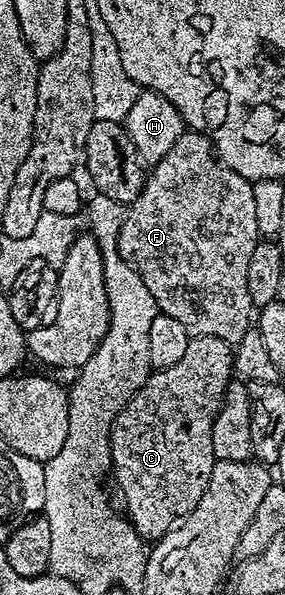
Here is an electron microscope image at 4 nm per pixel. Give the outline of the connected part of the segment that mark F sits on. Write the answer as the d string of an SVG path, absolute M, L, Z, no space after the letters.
M186 132L179 136L179 140L175 140L171 152L167 152L167 156L163 156L163 160L152 163L145 180L145 187L142 188L141 194L128 207L123 220L123 228L119 228L117 251L124 262L131 264L131 268L135 268L135 272L139 272L139 276L143 276L143 284L147 284L151 296L155 296L155 304L160 313L171 316L174 320L179 320L179 324L183 324L183 328L187 328L187 332L194 338L219 336L219 340L235 344L239 340L243 340L245 333L251 329L251 319L255 314L253 301L247 292L247 264L251 264L251 252L255 252L258 241L253 183L243 176L239 176L239 172L235 172L221 163L221 159L217 157L217 151L213 149L213 141L208 134L204 132Z

